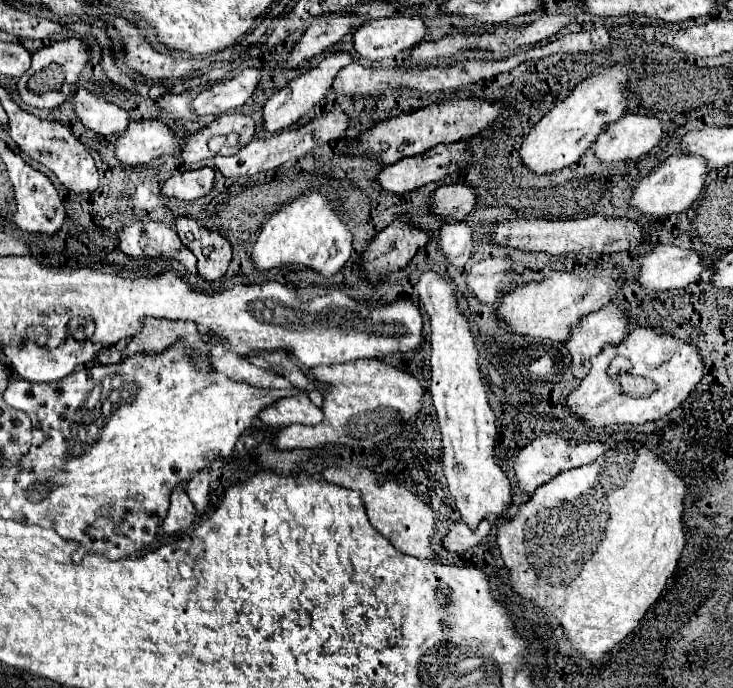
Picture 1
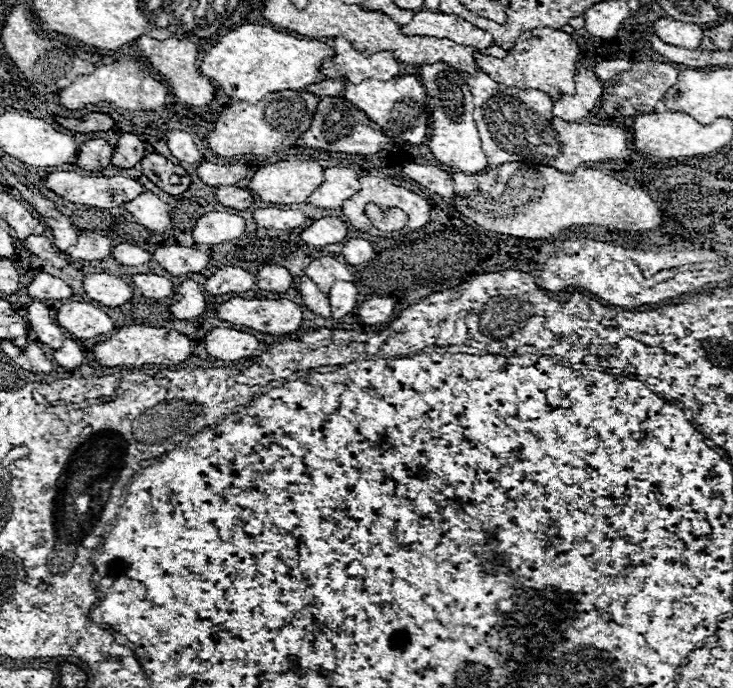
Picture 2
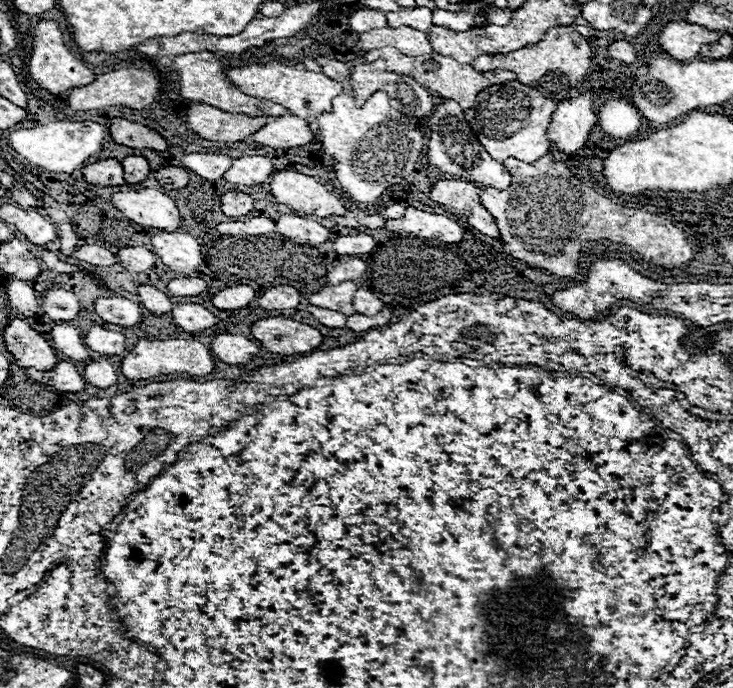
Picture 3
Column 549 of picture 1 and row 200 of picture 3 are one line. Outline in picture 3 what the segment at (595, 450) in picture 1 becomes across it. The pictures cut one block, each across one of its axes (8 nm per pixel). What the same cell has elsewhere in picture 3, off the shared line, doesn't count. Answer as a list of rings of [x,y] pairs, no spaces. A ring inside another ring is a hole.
[[[440,180],[432,188],[430,198],[450,208],[456,216],[464,218],[466,224],[470,224],[478,232],[500,240],[500,230],[498,230],[496,220],[480,202],[480,188],[464,180]]]

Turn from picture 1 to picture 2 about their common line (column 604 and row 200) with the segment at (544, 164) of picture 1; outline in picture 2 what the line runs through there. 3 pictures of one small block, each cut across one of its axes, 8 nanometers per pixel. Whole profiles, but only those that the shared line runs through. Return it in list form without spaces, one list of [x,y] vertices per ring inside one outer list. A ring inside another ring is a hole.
[[[70,170],[48,174],[44,186],[68,202],[100,210],[116,208],[144,192],[144,186],[128,176],[84,176]]]

